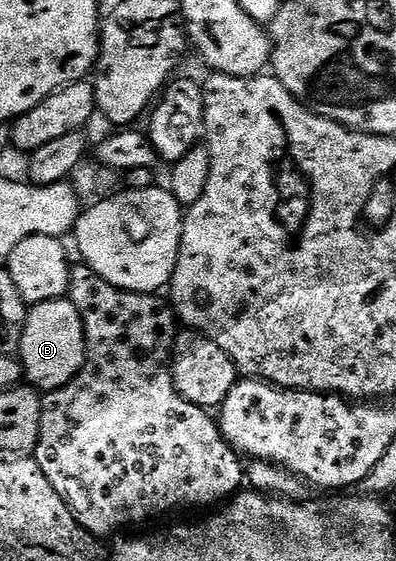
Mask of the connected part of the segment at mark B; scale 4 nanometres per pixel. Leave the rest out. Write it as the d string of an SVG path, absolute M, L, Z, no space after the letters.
M47 301L29 308L22 331L18 360L22 366L23 376L37 390L61 389L62 386L70 384L86 360L84 324L71 301Z

